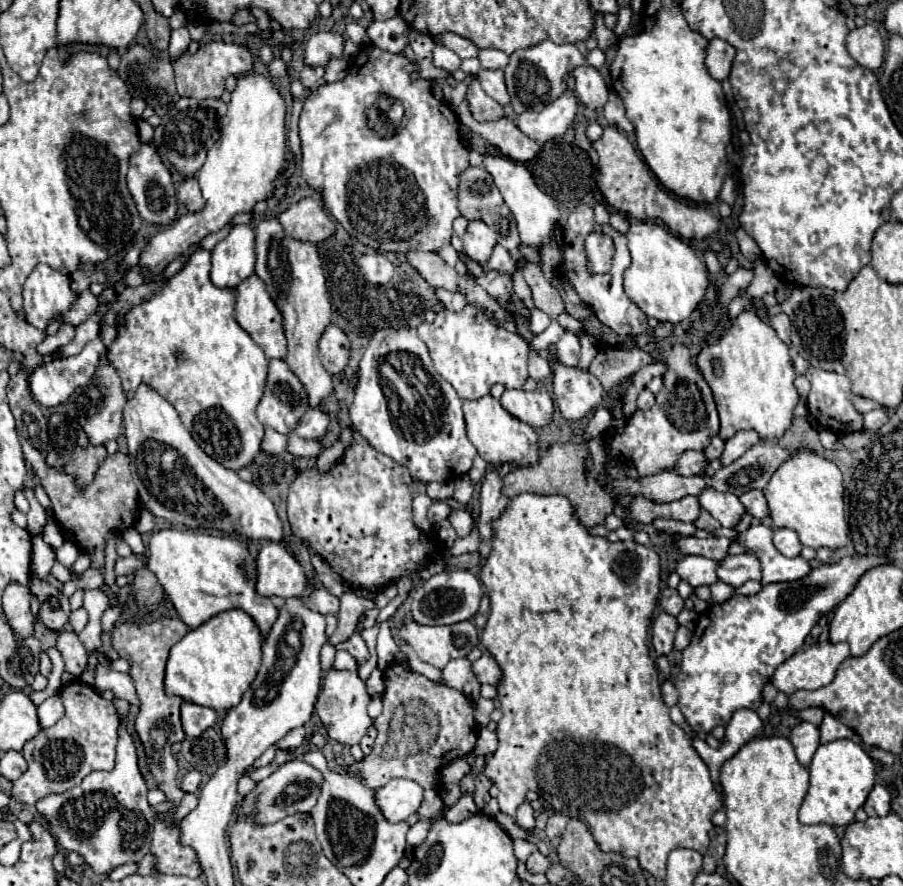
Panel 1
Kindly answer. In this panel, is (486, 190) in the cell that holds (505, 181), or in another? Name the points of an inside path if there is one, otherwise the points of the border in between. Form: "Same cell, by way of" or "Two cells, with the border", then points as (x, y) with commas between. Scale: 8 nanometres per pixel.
Two cells, with the border (483, 167), (493, 177), (495, 186), (501, 191), (507, 206), (515, 217), (518, 233), (520, 234), (520, 242)

